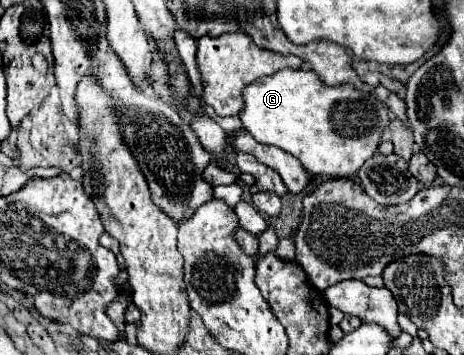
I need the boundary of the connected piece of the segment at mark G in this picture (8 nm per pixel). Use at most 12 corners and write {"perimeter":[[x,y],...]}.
{"perimeter":[[281,69],[243,127],[313,177],[351,177],[389,121],[377,97]]}

